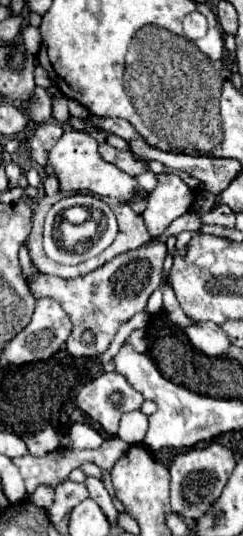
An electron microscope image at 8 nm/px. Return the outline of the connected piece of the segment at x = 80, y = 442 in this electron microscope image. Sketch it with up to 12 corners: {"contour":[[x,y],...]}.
{"contour":[[72,424],[64,448],[100,448],[104,438],[90,424]]}

